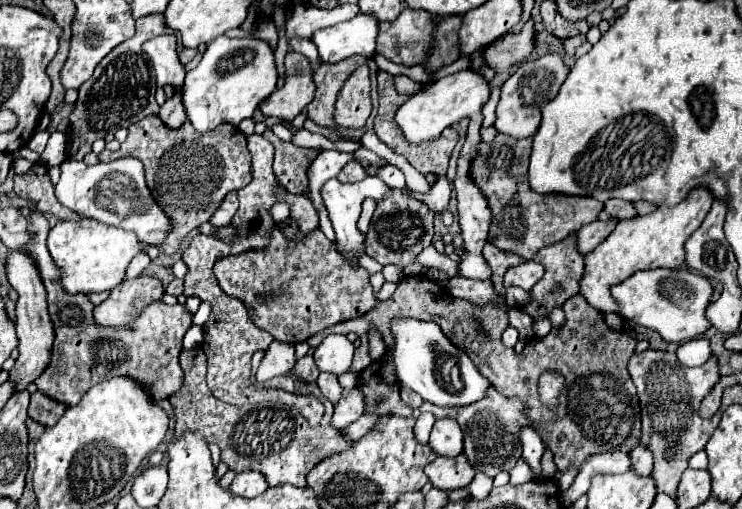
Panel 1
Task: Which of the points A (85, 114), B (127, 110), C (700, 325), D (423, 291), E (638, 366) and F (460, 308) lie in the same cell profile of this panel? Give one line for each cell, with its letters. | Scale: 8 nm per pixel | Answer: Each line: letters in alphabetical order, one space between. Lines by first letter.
A B
C
D F
E

